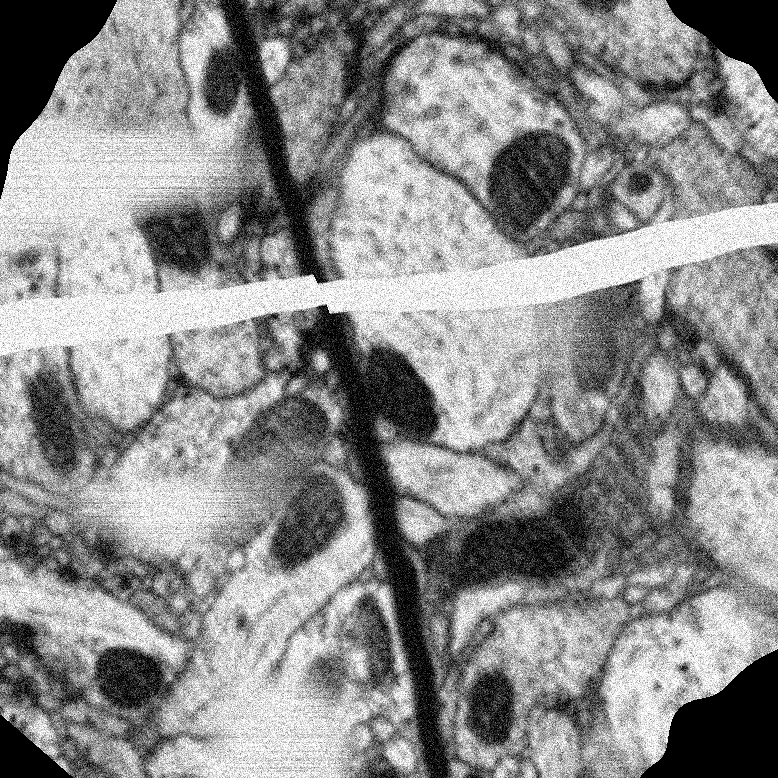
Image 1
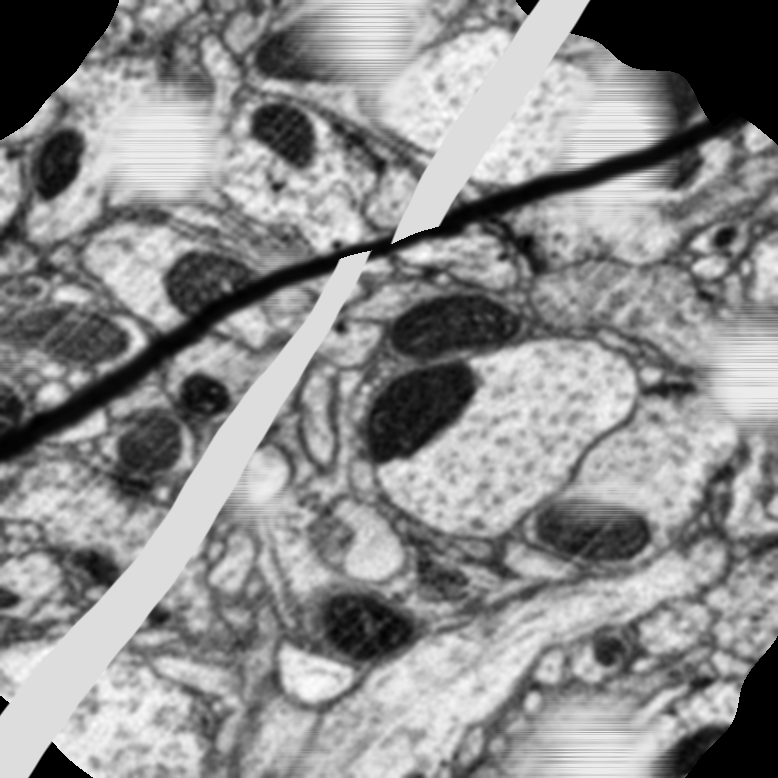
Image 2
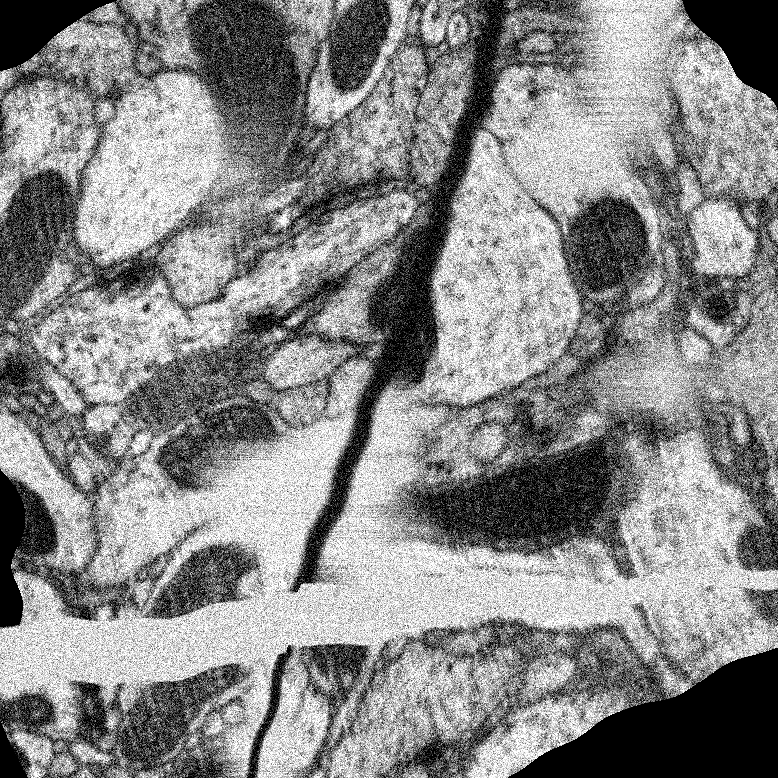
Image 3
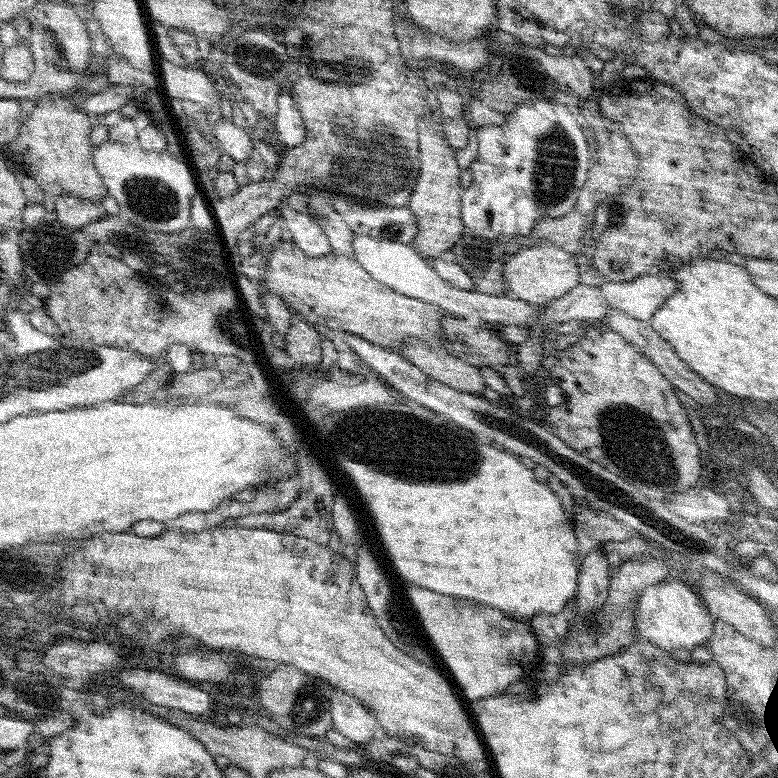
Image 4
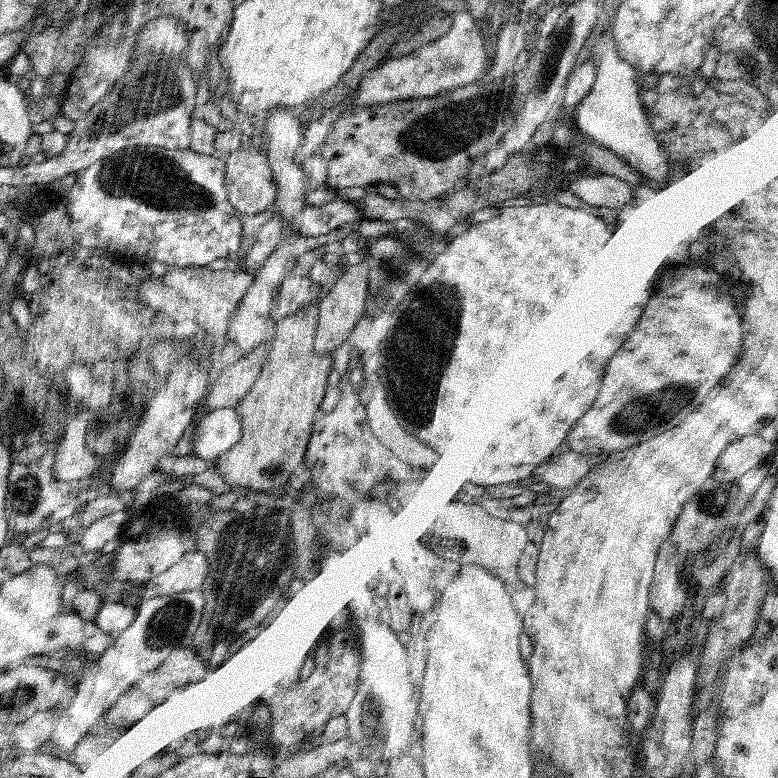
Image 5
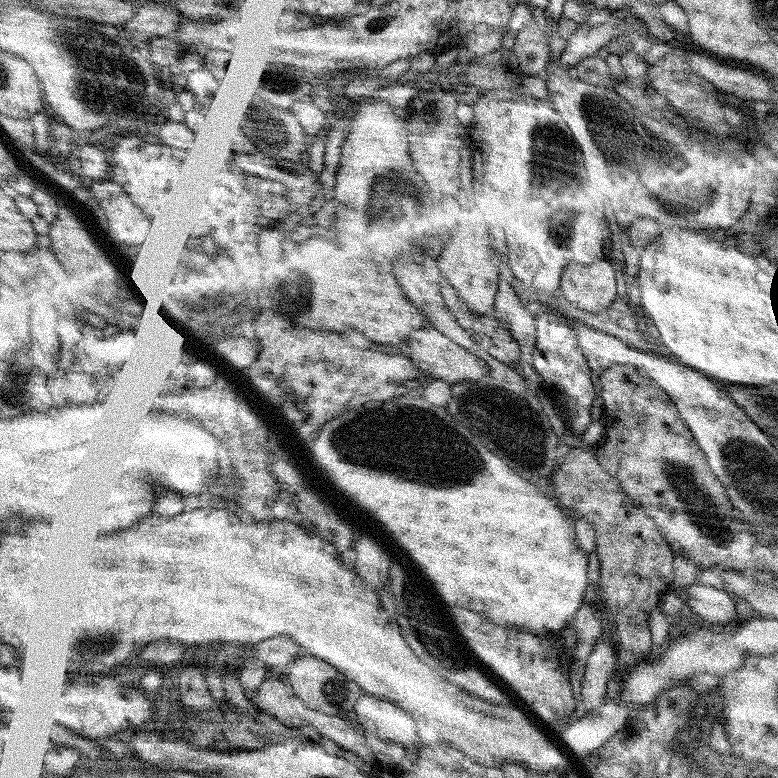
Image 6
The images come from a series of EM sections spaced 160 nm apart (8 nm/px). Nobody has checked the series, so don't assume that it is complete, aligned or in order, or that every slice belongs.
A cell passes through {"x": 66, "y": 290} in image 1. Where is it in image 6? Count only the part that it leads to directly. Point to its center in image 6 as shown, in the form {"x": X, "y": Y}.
{"x": 713, "y": 309}

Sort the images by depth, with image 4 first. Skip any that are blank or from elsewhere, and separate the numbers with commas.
4, 5, 6, 2, 3, 1

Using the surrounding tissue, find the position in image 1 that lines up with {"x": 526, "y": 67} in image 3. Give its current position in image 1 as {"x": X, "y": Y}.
{"x": 408, "y": 36}

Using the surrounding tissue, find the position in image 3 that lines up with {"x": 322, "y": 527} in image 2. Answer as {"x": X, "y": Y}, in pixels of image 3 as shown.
{"x": 435, "y": 472}

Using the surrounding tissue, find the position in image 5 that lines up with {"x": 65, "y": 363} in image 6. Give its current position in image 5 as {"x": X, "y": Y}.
{"x": 391, "y": 719}

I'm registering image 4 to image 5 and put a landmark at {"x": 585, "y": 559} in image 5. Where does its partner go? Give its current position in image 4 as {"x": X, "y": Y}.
{"x": 252, "y": 581}

